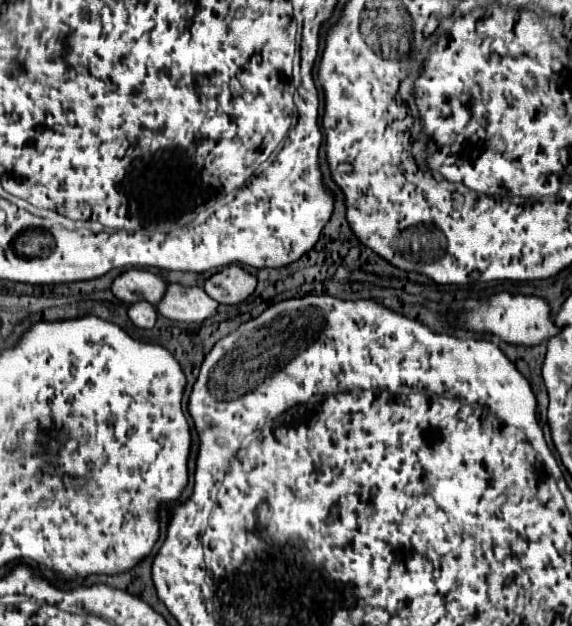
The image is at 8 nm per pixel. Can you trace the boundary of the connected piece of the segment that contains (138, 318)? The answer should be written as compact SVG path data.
M141 301L141 303L135 303L129 307L129 319L139 329L153 329L157 323L157 311L153 305Z

